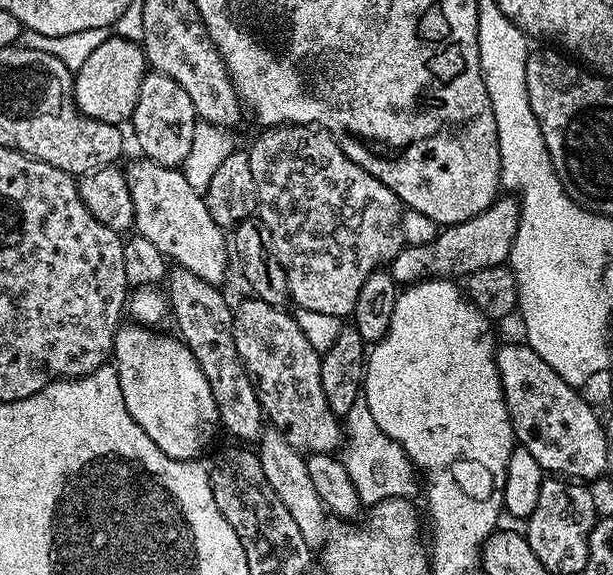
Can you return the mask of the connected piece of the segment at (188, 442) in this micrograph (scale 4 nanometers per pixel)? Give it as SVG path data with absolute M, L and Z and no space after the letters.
M124 323L117 329L116 338L112 344L112 351L118 383L122 387L122 399L126 399L126 411L130 411L130 415L134 415L134 423L138 423L138 427L142 427L142 431L146 431L146 435L150 435L150 439L154 439L154 443L158 443L158 451L166 451L166 455L170 455L170 459L175 461L194 461L201 456L199 453L215 439L216 429L218 433L220 416L218 415L218 407L214 403L214 391L210 391L210 383L206 379L206 375L202 375L202 367L198 367L198 359L194 359L194 355L187 345L184 344L183 340L176 335L167 337L164 333L156 332L160 331L139 323Z

